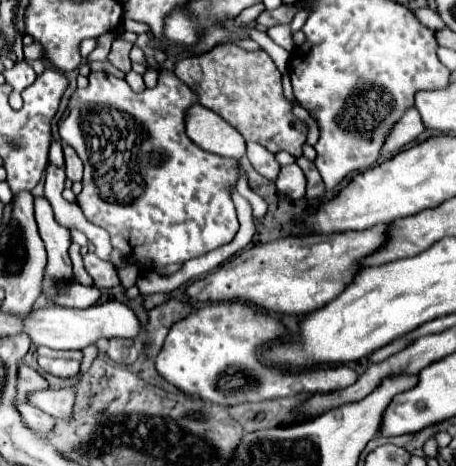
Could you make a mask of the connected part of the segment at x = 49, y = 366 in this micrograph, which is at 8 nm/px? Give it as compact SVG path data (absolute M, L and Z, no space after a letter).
M38 358L38 364L44 372L60 376L60 378L74 378L78 374L80 362L78 360L54 360L54 358Z

